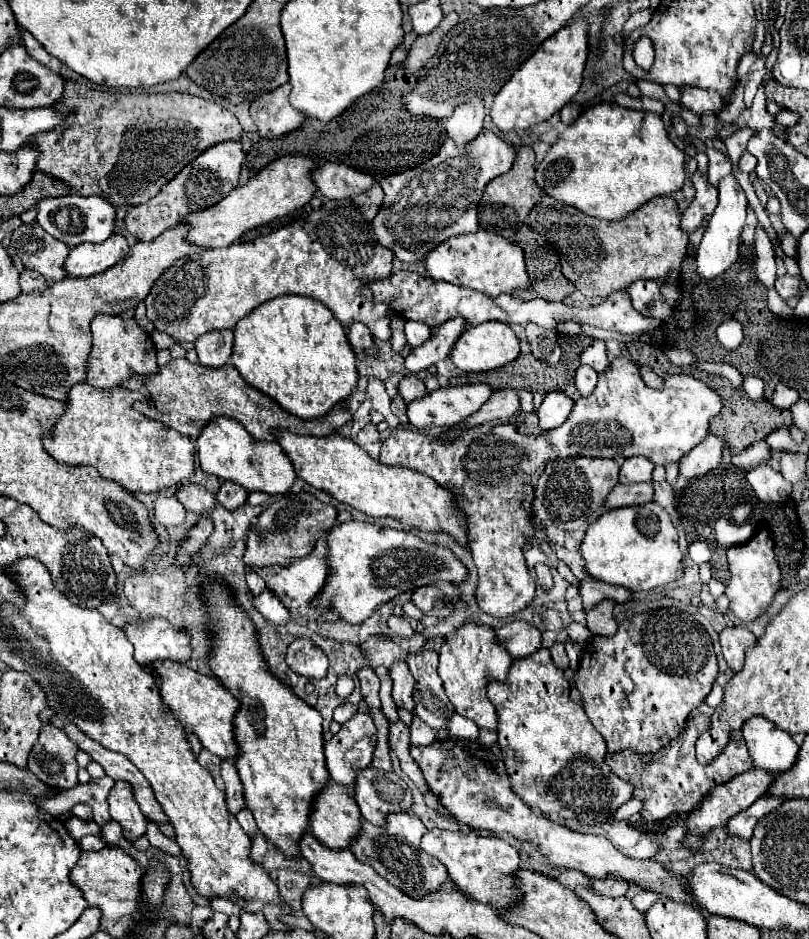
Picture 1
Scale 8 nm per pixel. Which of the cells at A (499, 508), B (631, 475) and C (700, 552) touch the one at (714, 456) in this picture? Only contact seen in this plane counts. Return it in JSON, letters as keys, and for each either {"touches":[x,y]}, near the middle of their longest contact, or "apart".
{"A":{"touches":[692,448]},"B":"apart","C":"apart"}

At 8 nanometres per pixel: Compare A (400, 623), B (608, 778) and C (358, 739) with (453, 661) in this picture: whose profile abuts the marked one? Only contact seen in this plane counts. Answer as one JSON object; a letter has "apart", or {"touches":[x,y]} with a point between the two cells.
{"A":"apart","B":{"touches":[487,696]},"C":"apart"}

